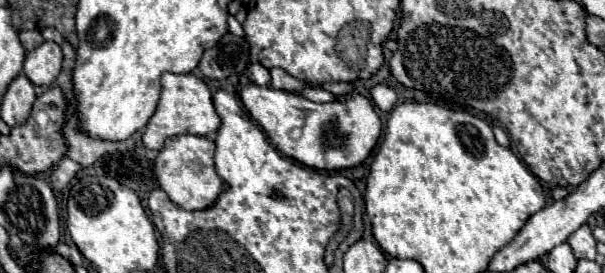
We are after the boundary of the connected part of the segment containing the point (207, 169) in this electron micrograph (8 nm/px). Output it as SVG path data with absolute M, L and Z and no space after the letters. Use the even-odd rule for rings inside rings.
M181 134L165 140L163 150L159 150L155 158L155 176L161 190L167 192L169 200L175 206L183 210L203 210L217 200L225 184L215 174L213 154L215 154L215 142L209 136Z

